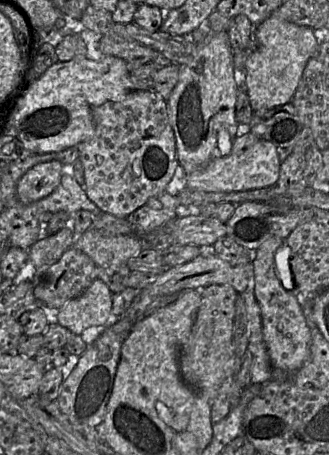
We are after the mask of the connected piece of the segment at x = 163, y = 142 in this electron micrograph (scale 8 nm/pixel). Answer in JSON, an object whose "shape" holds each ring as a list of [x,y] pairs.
{"shape":[[[153,90],[130,91],[119,100],[106,101],[93,111],[93,135],[79,145],[79,159],[84,168],[85,192],[88,198],[102,211],[116,217],[128,217],[137,209],[147,204],[149,199],[163,194],[178,168],[178,156],[174,131],[169,121],[167,100]]]}

